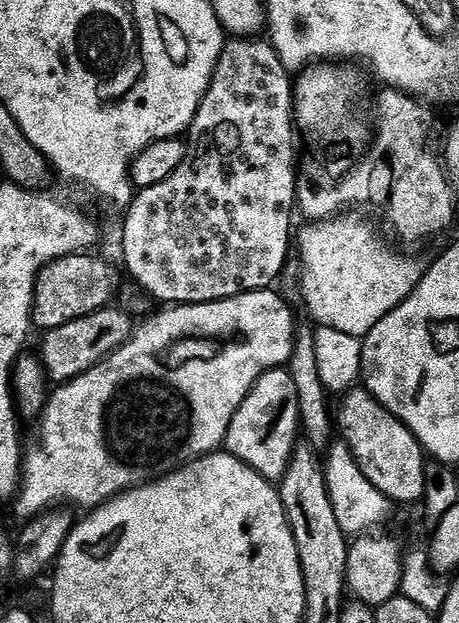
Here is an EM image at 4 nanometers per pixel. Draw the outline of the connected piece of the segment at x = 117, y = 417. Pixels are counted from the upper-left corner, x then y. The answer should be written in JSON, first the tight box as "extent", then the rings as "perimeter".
{"extent":[17,289,295,517],"perimeter":[[[274,289],[249,291],[231,299],[221,299],[211,303],[188,303],[162,309],[159,315],[152,316],[143,327],[139,326],[119,351],[114,351],[92,369],[77,375],[68,383],[55,386],[49,392],[46,406],[43,407],[40,416],[42,448],[31,459],[29,456],[25,460],[24,470],[20,475],[20,494],[17,496],[19,511],[26,515],[25,517],[33,517],[41,515],[43,511],[59,501],[67,501],[72,505],[79,503],[80,506],[86,507],[82,509],[93,509],[102,503],[107,503],[115,495],[130,491],[133,487],[141,487],[144,483],[166,475],[181,467],[183,463],[191,463],[193,459],[201,459],[203,455],[215,454],[226,442],[228,425],[232,425],[232,417],[236,417],[236,409],[240,409],[244,397],[248,397],[248,393],[254,388],[259,377],[265,371],[276,371],[289,364],[290,354],[294,352],[295,338],[294,315],[290,312],[289,305],[274,292]]]}

